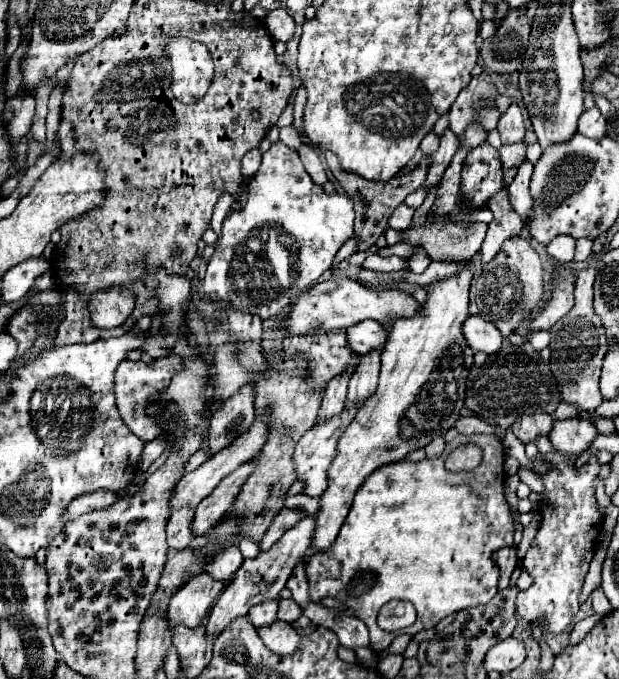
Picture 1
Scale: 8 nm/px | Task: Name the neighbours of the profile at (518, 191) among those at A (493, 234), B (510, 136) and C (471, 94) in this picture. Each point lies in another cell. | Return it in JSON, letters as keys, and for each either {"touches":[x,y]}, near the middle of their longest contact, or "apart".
{"A":{"touches":[512,207]},"B":"apart","C":"apart"}

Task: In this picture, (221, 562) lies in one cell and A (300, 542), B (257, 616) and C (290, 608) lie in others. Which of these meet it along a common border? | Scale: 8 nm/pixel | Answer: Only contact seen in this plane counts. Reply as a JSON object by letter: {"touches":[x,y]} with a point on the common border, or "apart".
{"A":{"touches":[235,572]},"B":"apart","C":"apart"}

